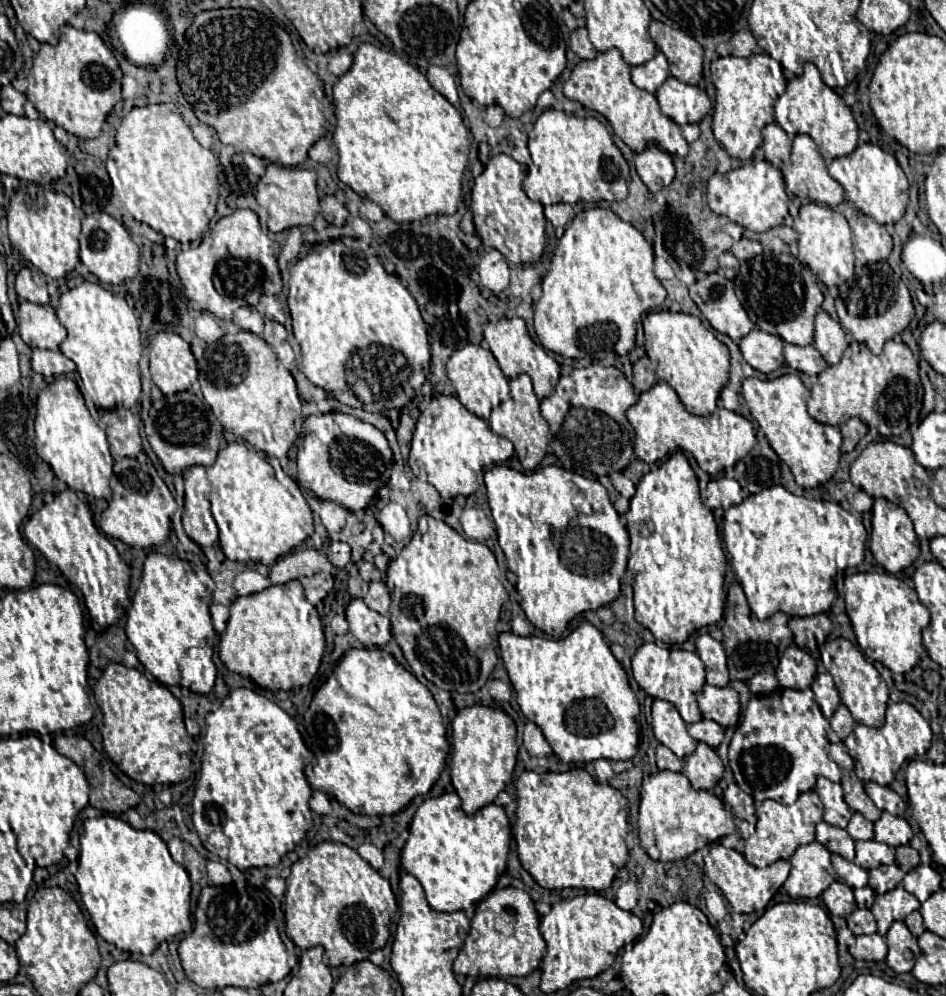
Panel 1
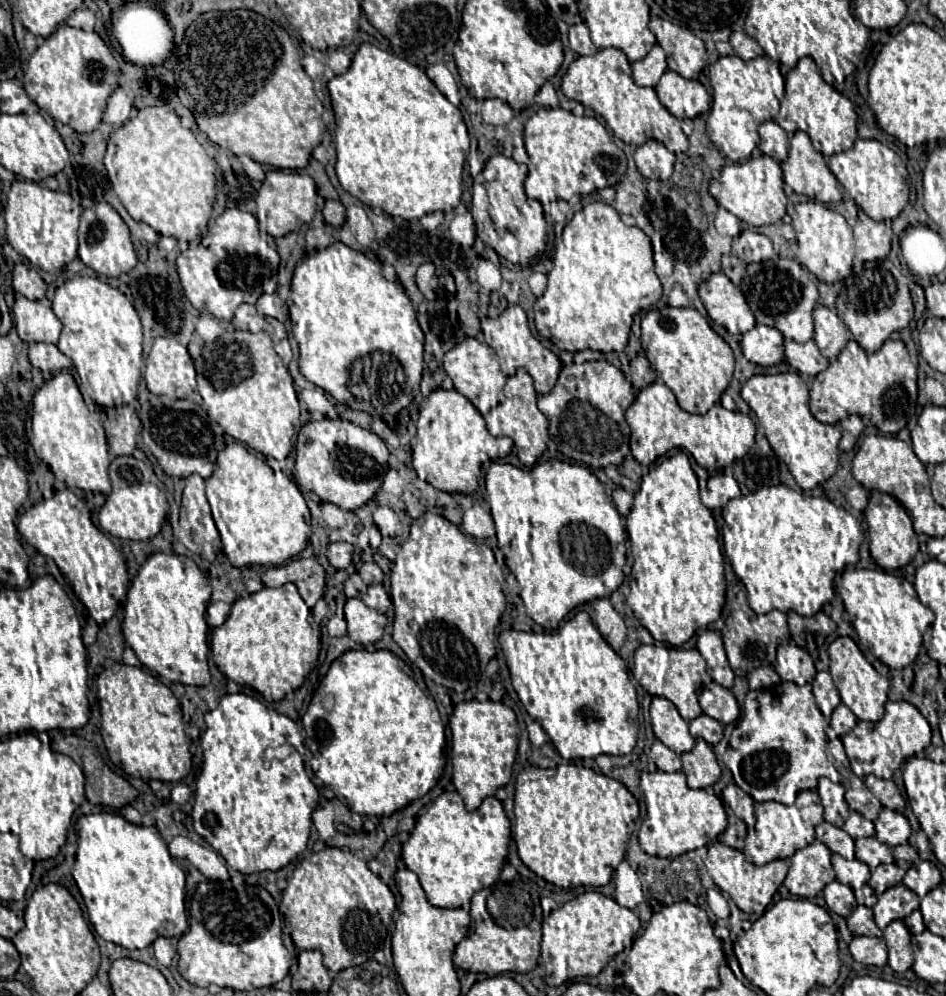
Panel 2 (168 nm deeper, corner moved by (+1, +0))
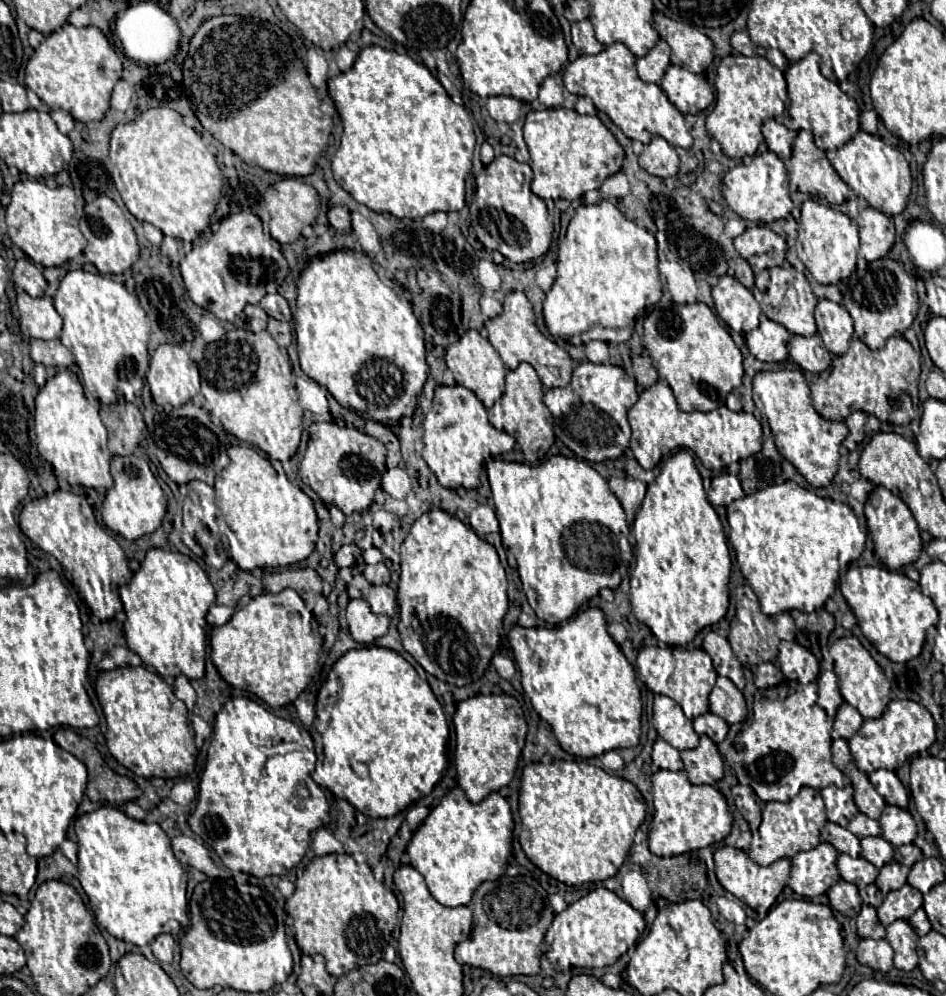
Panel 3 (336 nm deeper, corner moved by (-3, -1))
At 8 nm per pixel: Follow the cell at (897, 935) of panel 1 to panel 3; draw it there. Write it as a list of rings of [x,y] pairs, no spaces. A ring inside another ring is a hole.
[[[899,919],[887,927],[887,941],[895,951],[895,967],[901,971],[911,971],[917,967],[917,935],[913,927]]]

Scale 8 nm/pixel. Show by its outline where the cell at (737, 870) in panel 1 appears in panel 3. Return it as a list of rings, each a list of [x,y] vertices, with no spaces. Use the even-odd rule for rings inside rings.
[[[721,847],[715,851],[715,867],[717,867],[717,879],[719,883],[733,893],[739,901],[749,905],[753,911],[757,911],[761,917],[767,915],[769,907],[775,903],[777,895],[783,891],[791,871],[791,861],[789,859],[779,859],[769,867],[761,867],[749,859],[749,855],[741,849],[735,847]]]

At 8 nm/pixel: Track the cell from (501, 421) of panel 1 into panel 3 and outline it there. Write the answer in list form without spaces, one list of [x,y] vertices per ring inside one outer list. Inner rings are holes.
[[[521,363],[517,369],[509,371],[505,393],[488,410],[490,423],[497,429],[507,431],[521,445],[523,455],[529,463],[539,463],[546,458],[549,447],[555,441],[554,419],[551,411],[543,403],[543,383],[529,363]]]

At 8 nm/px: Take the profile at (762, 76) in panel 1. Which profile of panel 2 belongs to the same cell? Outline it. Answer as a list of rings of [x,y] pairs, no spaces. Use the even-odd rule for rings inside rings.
[[[739,56],[719,58],[711,68],[711,88],[712,105],[707,118],[707,134],[727,158],[735,162],[747,160],[753,148],[759,144],[757,128],[767,120],[775,120],[779,101],[784,97],[785,78],[779,64],[763,56],[747,62],[743,62]]]

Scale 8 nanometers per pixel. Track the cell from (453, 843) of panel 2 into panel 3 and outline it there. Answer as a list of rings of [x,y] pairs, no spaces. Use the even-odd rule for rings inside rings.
[[[451,789],[413,833],[407,845],[411,865],[425,877],[431,895],[445,907],[467,905],[483,881],[499,879],[509,863],[513,841],[513,817],[509,803],[495,791],[479,803],[471,803],[465,791]]]

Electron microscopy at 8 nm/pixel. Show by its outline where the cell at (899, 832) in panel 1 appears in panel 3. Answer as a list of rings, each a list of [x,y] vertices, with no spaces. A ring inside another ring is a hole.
[[[887,805],[883,809],[879,817],[879,825],[883,831],[883,839],[887,839],[895,847],[913,843],[917,837],[917,827],[911,813],[895,805]]]

